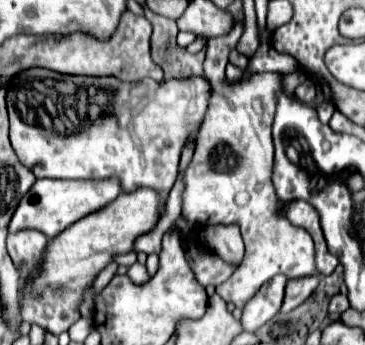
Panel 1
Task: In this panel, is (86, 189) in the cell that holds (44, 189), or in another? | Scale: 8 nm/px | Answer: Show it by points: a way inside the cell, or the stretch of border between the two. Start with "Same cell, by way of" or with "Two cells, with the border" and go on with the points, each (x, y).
Same cell, by way of (64, 198)

